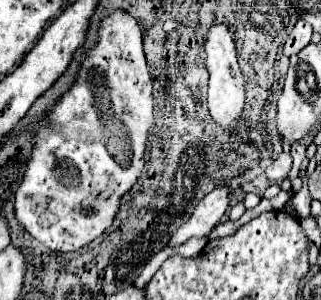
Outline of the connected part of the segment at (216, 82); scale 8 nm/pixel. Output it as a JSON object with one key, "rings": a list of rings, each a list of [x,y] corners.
{"rings":[[[214,24],[208,30],[206,68],[210,72],[210,86],[208,86],[210,116],[222,128],[230,128],[238,120],[238,116],[240,116],[240,112],[244,108],[244,76],[242,76],[240,66],[238,66],[232,32],[230,32],[230,28],[226,24]]]}

